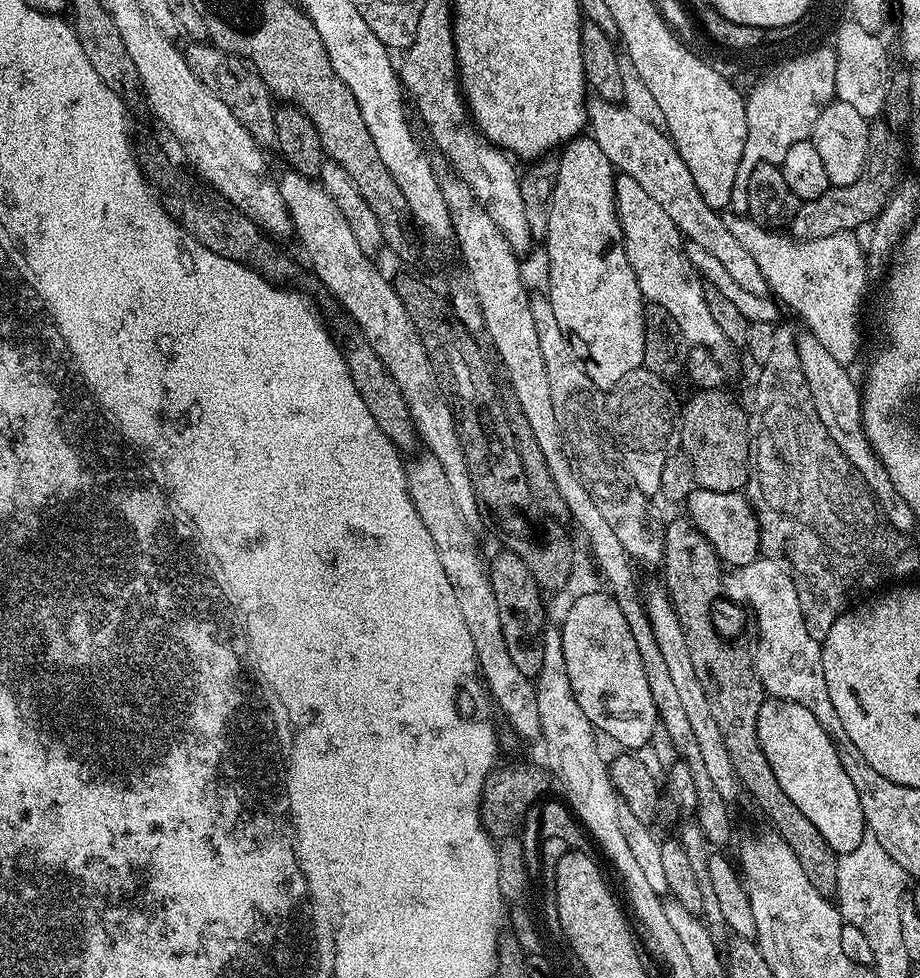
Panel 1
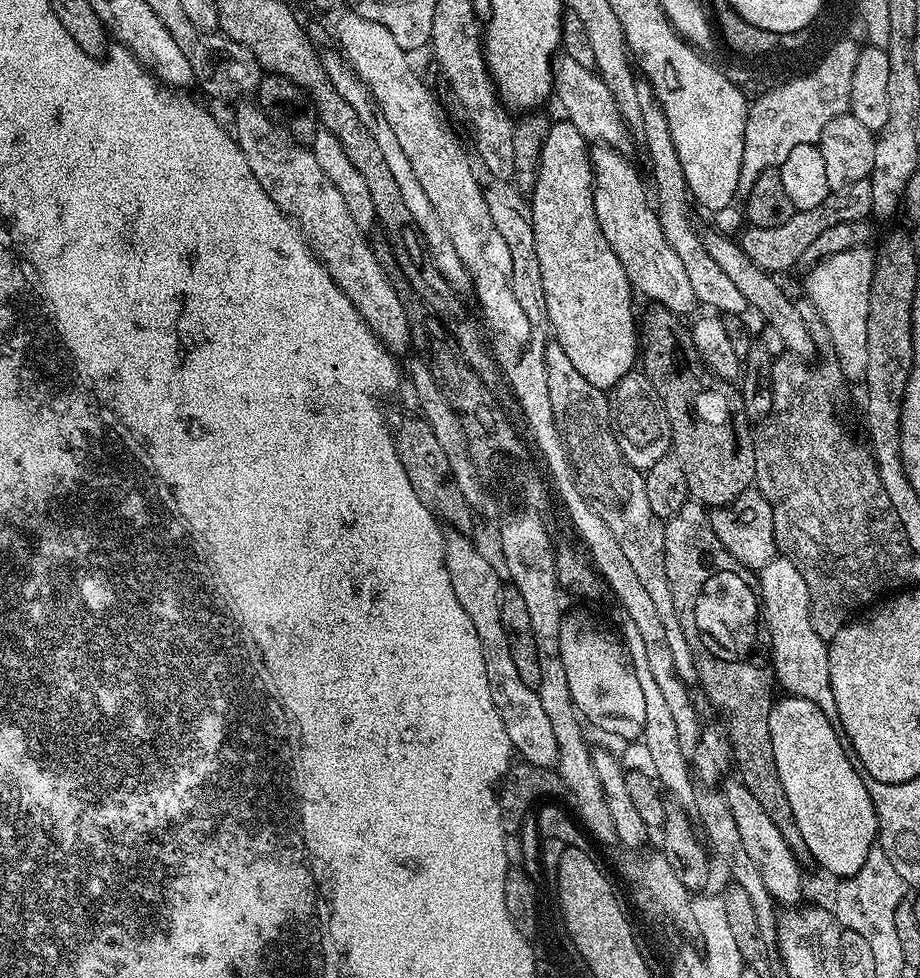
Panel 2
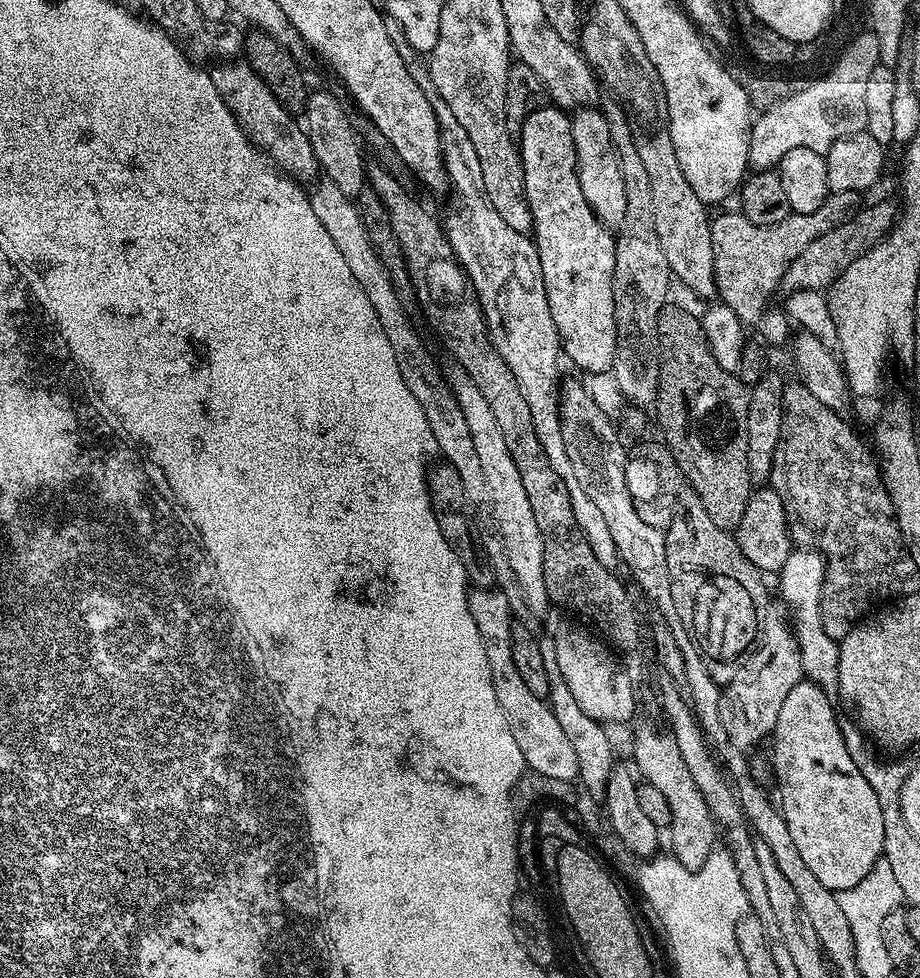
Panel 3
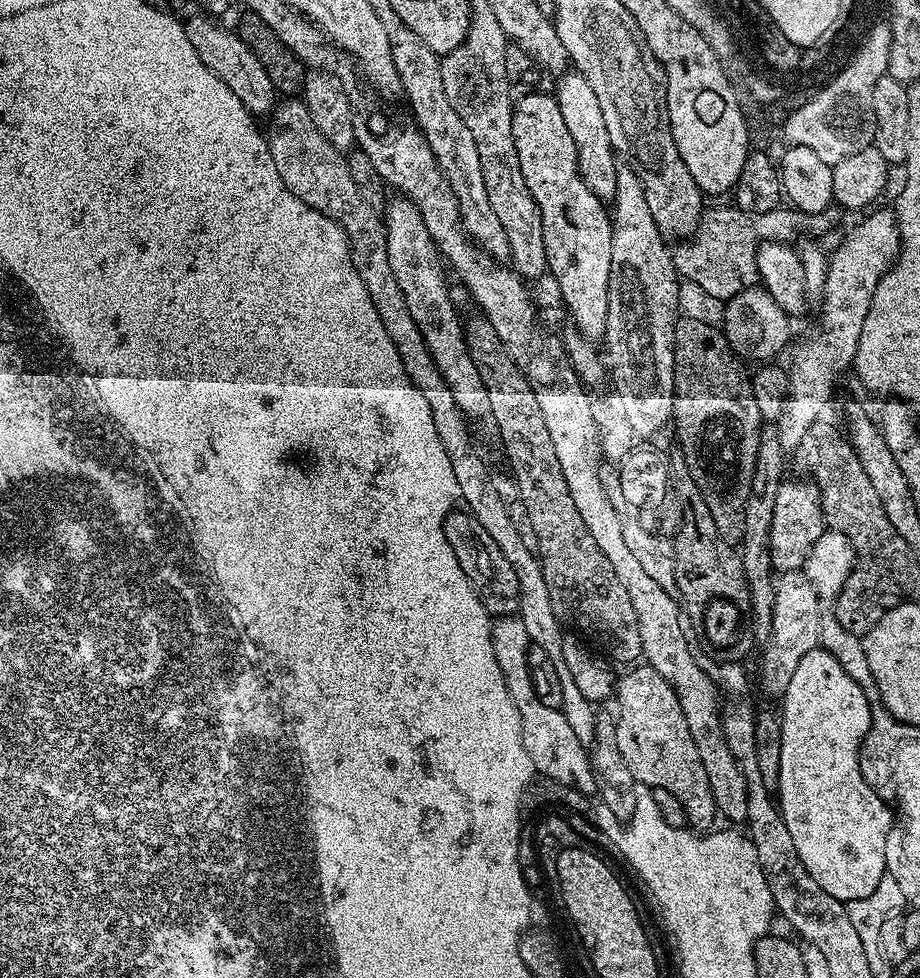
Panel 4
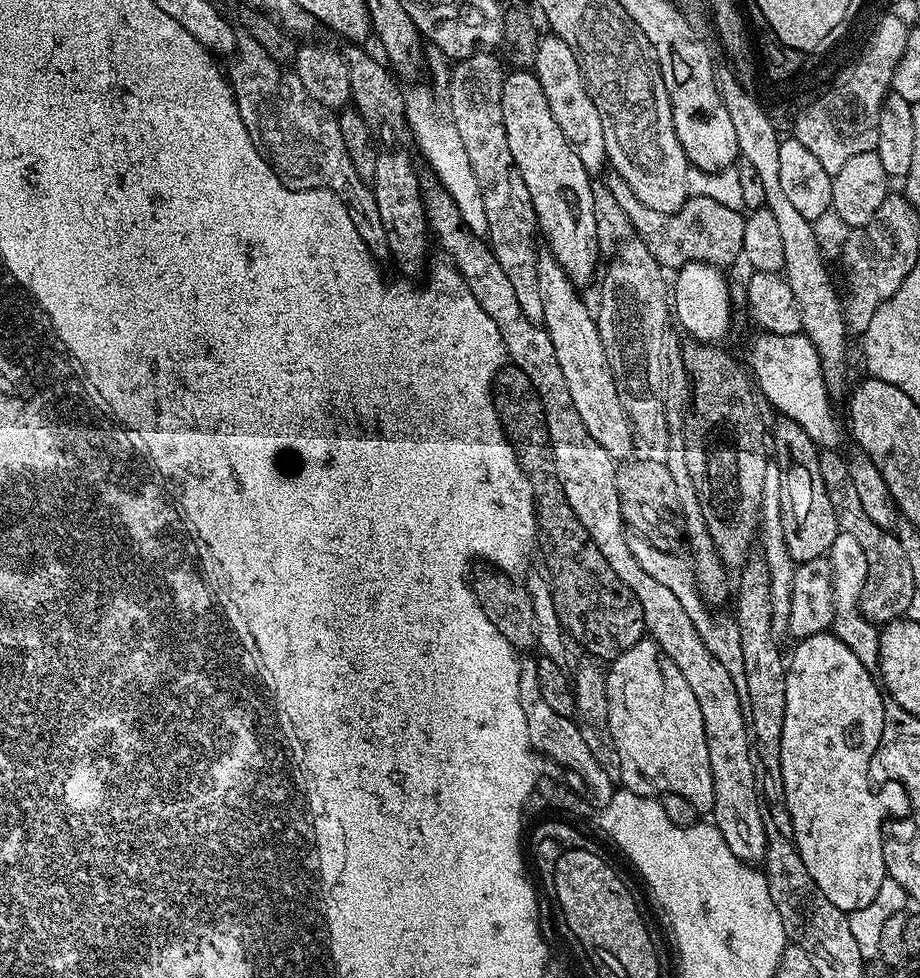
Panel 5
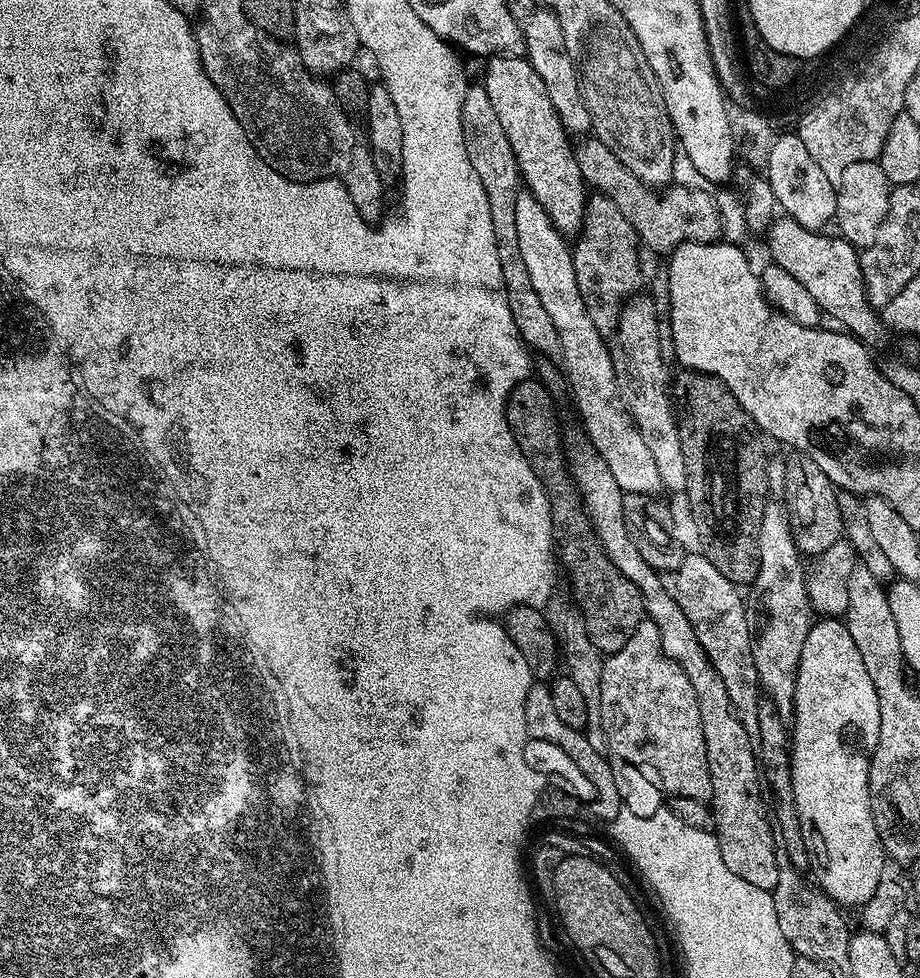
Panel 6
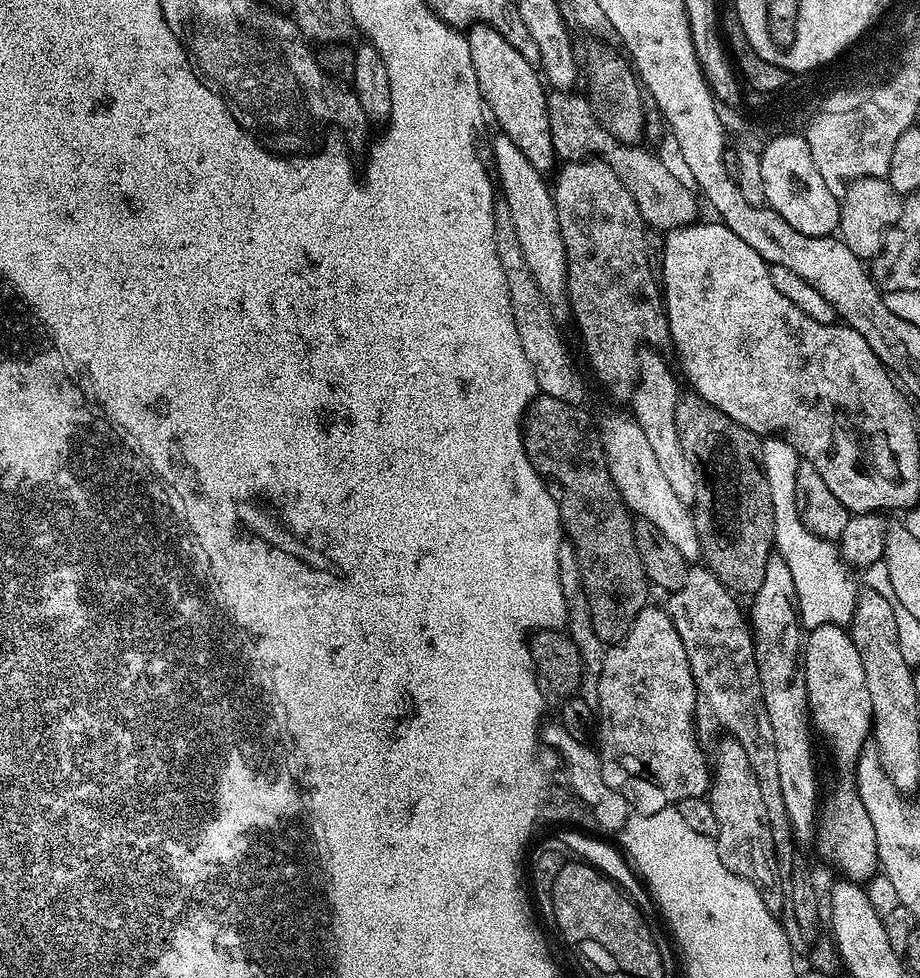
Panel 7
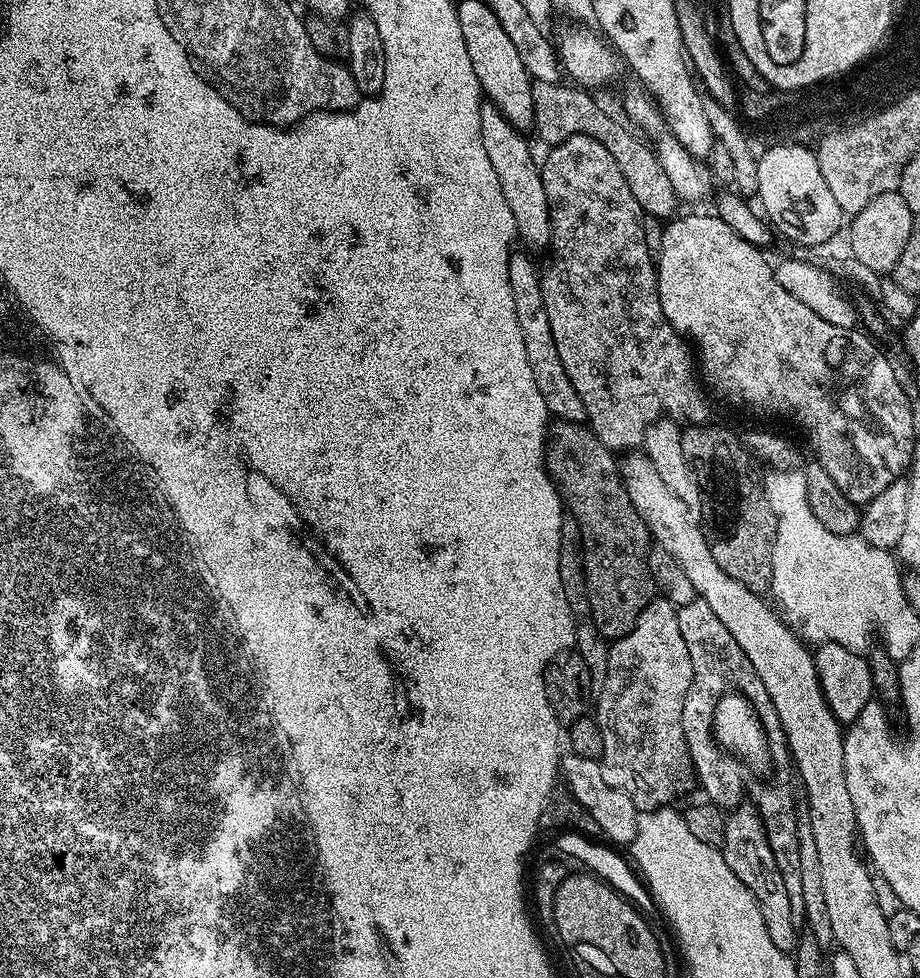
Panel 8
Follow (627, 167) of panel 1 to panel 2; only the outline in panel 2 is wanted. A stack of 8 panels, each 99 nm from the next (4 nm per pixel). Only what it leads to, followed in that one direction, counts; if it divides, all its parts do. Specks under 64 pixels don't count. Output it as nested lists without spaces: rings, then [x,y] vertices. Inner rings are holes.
[[[561,55],[554,64],[554,96],[564,107],[563,115],[584,135],[584,139],[597,144],[608,144],[612,148],[627,149],[630,133],[628,124],[610,94],[610,86],[593,69],[582,66],[574,58]],[[709,230],[703,233],[702,239],[706,250],[714,262],[718,262],[718,266],[722,271],[730,277],[730,282],[734,282],[734,286],[738,286],[738,290],[742,293],[742,298],[746,298],[748,308],[756,311],[765,321],[767,327],[778,330],[778,334],[782,334],[782,342],[785,349],[789,353],[803,358],[812,358],[816,356],[815,338],[812,336],[811,330],[805,317],[801,315],[799,307],[780,289],[780,284],[775,275],[758,267],[755,262],[740,249],[739,243],[731,235],[715,230]]]

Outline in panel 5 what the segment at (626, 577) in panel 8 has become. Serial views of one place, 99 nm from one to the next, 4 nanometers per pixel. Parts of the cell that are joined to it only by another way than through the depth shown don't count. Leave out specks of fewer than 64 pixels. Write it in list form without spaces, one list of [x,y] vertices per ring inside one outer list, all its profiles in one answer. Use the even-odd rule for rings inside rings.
[[[505,366],[496,375],[494,395],[506,438],[534,490],[535,543],[538,556],[540,552],[544,559],[543,571],[551,583],[554,608],[561,626],[573,641],[576,639],[580,643],[577,645],[583,651],[618,659],[630,650],[630,646],[645,639],[642,606],[638,598],[634,598],[634,590],[630,590],[630,586],[626,586],[626,582],[610,570],[610,562],[602,558],[598,546],[594,546],[594,538],[586,534],[586,526],[578,522],[574,510],[570,510],[570,502],[566,502],[566,494],[562,494],[562,482],[558,482],[552,461],[546,414],[530,378],[526,378],[526,374],[515,366]]]

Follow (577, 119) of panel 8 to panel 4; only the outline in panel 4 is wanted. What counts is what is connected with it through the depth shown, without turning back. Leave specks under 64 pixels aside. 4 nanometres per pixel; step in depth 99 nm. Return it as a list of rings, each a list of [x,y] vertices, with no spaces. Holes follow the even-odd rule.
[[[788,206],[775,208],[766,214],[747,216],[741,208],[705,207],[700,214],[696,232],[687,237],[677,248],[671,249],[672,261],[676,267],[677,276],[697,284],[708,296],[713,296],[719,302],[727,302],[732,297],[743,292],[745,288],[757,283],[755,254],[764,241],[791,241],[795,232],[813,232],[813,237],[820,238],[823,232],[828,232],[840,220],[842,215],[839,207],[833,206],[805,214]],[[688,279],[688,280],[687,280]]]

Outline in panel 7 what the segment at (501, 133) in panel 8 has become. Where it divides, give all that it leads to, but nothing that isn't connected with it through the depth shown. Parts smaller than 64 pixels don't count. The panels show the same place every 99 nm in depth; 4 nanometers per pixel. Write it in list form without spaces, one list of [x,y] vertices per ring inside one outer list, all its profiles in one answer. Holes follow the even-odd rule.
[[[496,134],[492,140],[492,158],[496,162],[494,164],[494,176],[498,181],[499,191],[502,193],[502,199],[506,202],[506,206],[510,206],[510,218],[514,222],[514,234],[518,234],[518,243],[522,245],[522,258],[526,258],[526,266],[530,266],[530,274],[534,278],[534,282],[538,282],[538,290],[542,290],[542,294],[546,298],[548,307],[553,310],[560,310],[568,303],[568,275],[566,274],[566,246],[562,242],[562,230],[558,226],[558,214],[556,213],[556,203],[552,201],[552,190],[545,173],[534,170],[534,166],[530,166],[530,162],[526,159],[526,154],[522,154],[522,150],[518,150],[518,146],[514,146],[514,142],[510,142],[510,138],[506,138],[503,134]]]

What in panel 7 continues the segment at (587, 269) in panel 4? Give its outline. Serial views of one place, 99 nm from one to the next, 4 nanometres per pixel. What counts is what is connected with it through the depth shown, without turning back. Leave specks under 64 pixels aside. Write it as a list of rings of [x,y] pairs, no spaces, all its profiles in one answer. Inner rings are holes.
[[[474,24],[467,29],[470,46],[470,62],[474,62],[474,78],[480,83],[480,99],[492,111],[499,131],[522,154],[526,154],[534,170],[548,174],[557,167],[558,157],[550,138],[550,118],[548,117],[548,92],[545,81],[537,65],[526,62],[498,30],[489,24]]]

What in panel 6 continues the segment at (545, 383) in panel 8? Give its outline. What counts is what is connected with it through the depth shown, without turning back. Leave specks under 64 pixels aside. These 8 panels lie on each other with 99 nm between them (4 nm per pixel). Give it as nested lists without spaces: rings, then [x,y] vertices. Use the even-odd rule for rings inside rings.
[[[470,86],[464,91],[462,134],[466,142],[466,154],[470,154],[470,166],[474,166],[478,179],[482,181],[486,202],[490,202],[490,222],[494,222],[494,242],[498,250],[498,262],[502,266],[506,302],[510,302],[510,314],[514,314],[514,326],[518,326],[518,334],[533,353],[541,352],[544,358],[559,357],[558,330],[554,330],[554,321],[548,317],[542,301],[538,299],[538,293],[530,282],[530,273],[526,271],[526,262],[522,262],[522,254],[518,250],[515,203],[522,188],[520,171],[514,150],[510,150],[510,138],[506,138],[506,130],[502,130],[502,121],[498,119],[498,113],[490,103],[490,94],[486,94],[483,86]]]

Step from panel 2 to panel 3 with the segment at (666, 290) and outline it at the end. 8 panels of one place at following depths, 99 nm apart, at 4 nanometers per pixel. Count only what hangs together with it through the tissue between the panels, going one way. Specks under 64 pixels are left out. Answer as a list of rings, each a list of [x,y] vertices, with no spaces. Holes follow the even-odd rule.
[[[596,106],[575,109],[570,119],[576,147],[578,186],[582,186],[586,202],[605,226],[619,226],[624,222],[626,210],[626,182],[622,182],[620,160],[616,157],[616,147],[610,138],[610,126],[603,111]]]

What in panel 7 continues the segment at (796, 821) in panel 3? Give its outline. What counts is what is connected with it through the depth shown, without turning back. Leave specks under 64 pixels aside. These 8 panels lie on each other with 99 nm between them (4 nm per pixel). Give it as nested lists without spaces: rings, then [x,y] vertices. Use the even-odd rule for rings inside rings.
[[[827,624],[811,629],[802,644],[802,671],[808,691],[808,710],[811,723],[824,735],[836,764],[842,771],[855,769],[860,753],[864,751],[873,735],[872,703],[870,690],[866,690],[866,670],[862,670],[862,658],[858,646],[854,646],[851,631],[838,624]],[[851,775],[841,778],[840,785],[832,792],[832,801],[825,808],[823,805],[818,820],[818,840],[821,845],[824,843],[825,854],[840,867],[841,877],[853,882],[867,882],[877,875],[880,859],[874,838],[874,824],[862,806]]]

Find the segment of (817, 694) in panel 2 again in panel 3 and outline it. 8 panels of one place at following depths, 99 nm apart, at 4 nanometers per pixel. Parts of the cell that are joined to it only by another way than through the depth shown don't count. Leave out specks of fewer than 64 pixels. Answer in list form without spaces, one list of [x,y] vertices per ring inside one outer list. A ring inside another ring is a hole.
[[[796,548],[786,558],[786,566],[778,573],[780,596],[783,607],[790,613],[790,623],[794,629],[796,647],[800,649],[803,675],[819,688],[832,690],[837,687],[839,643],[822,630],[822,586],[826,561],[818,552],[810,548]]]

